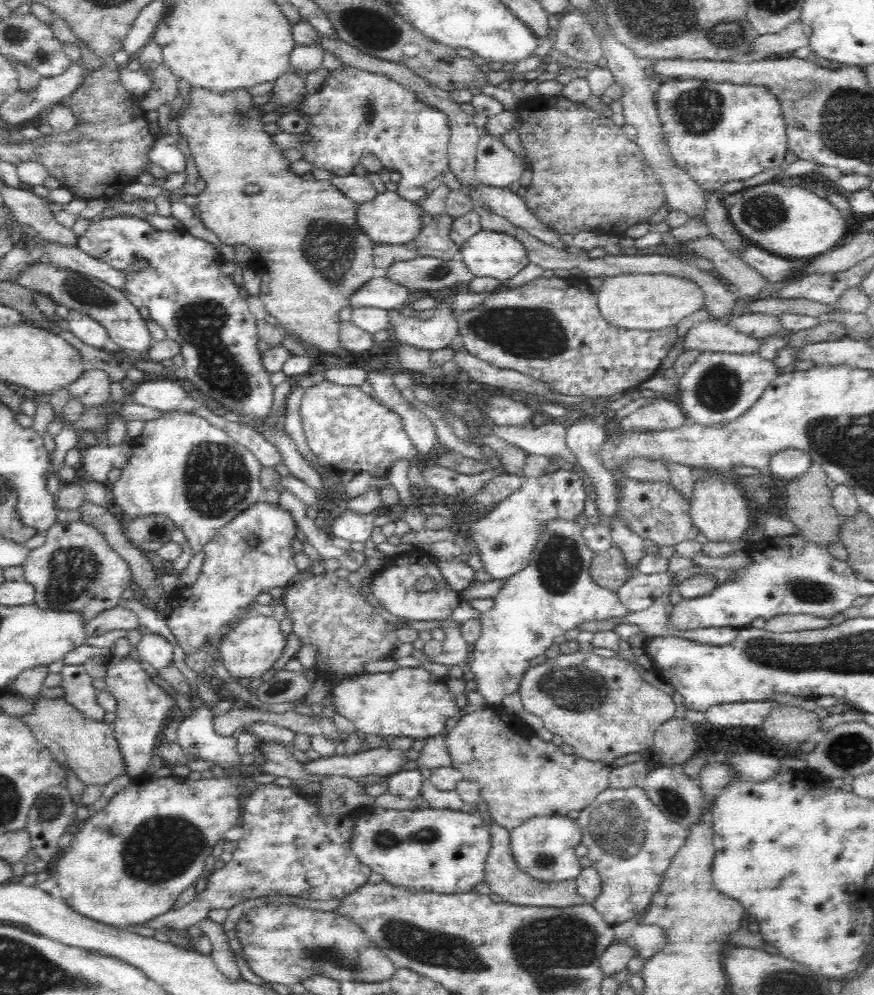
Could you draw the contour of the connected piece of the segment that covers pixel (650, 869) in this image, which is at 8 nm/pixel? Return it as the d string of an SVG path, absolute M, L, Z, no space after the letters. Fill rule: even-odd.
M632 786L632 788L624 789L624 798L638 808L640 818L642 818L642 822L646 824L646 842L644 842L642 850L640 850L636 856L632 856L630 860L614 858L614 856L602 852L600 846L596 846L596 842L590 838L590 830L588 830L588 820L590 820L590 816L588 816L588 814L602 804L601 792L590 806L587 806L579 812L579 817L576 820L578 826L582 829L581 843L588 848L587 857L590 862L592 862L592 867L598 872L598 875L600 875L600 896L592 902L592 905L594 905L594 908L602 915L602 918L613 926L622 924L622 922L626 922L626 920L632 920L632 918L636 918L638 912L645 910L651 901L652 895L661 885L663 876L670 866L670 861L676 852L681 849L689 833L688 829L678 824L677 821L672 820L672 818L667 817L665 813L649 799L643 787Z

